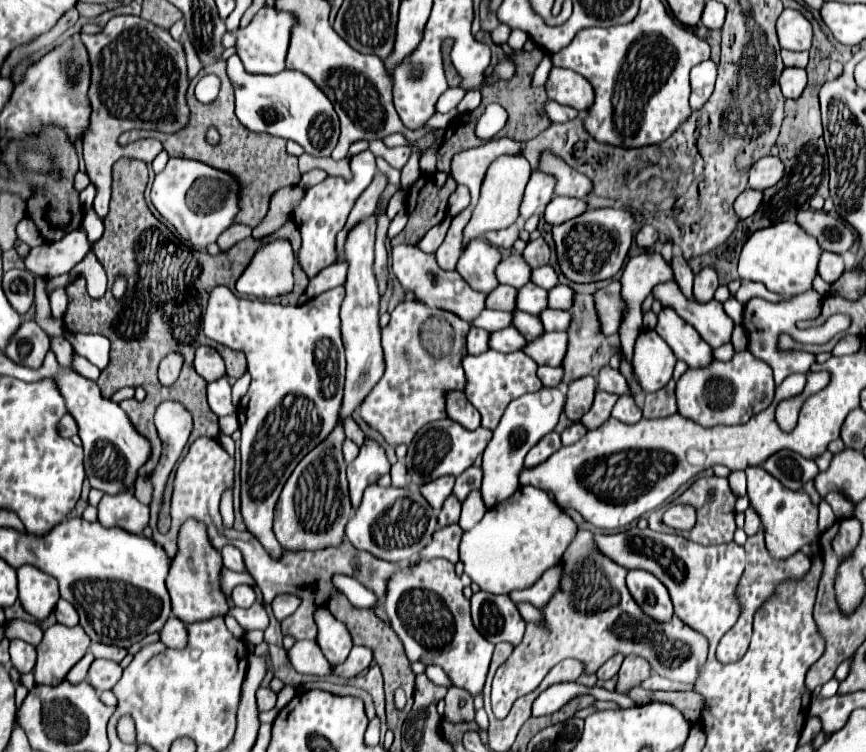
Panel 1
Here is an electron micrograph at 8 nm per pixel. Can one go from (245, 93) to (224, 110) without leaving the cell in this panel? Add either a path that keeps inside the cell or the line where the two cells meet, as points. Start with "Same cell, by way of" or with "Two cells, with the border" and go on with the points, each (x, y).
Two cells, with the border (227, 60), (227, 74), (229, 76), (230, 82), (232, 83), (232, 86), (234, 87), (235, 98)

